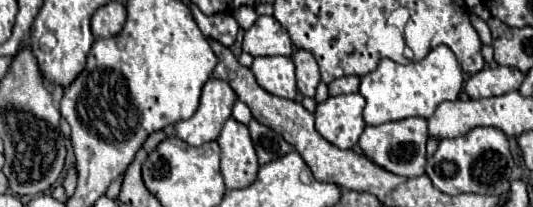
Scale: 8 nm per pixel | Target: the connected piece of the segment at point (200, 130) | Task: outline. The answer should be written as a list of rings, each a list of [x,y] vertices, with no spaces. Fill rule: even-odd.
[[[209,78],[201,92],[201,104],[189,120],[175,124],[177,136],[191,146],[217,140],[223,124],[231,118],[231,110],[237,96],[223,80]]]

